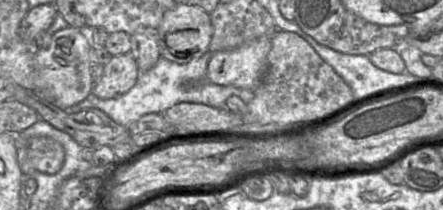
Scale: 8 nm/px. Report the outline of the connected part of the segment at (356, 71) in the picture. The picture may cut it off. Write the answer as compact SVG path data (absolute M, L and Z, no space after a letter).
M299 27L299 33L304 36L315 52L347 83L353 93L353 99L390 87L404 85L416 78L407 72L392 74L383 71L369 59L369 55L350 55L335 51L319 44Z

